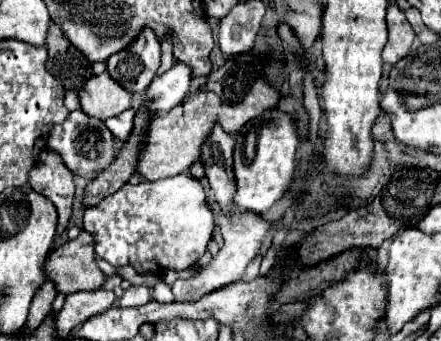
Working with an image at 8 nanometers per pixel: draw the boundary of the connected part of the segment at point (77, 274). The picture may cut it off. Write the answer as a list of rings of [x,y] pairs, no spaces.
[[[81,230],[75,240],[65,242],[49,254],[45,272],[47,278],[53,280],[57,290],[63,294],[79,290],[97,290],[103,288],[107,280],[95,260],[93,234],[85,230]]]

